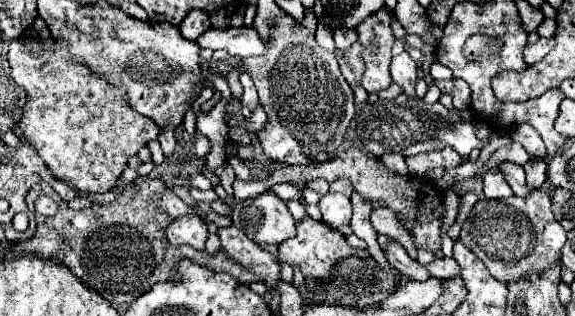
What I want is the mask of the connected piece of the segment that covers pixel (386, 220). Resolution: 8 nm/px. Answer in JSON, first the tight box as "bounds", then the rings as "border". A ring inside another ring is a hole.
{"bounds":[371,207,417,259],"border":[[[377,207],[377,209],[371,213],[371,225],[373,225],[373,229],[375,229],[379,235],[387,235],[387,237],[391,237],[393,241],[403,243],[403,247],[407,249],[407,253],[409,253],[413,259],[417,259],[417,251],[415,251],[415,247],[413,247],[411,235],[409,235],[409,231],[405,231],[405,227],[399,225],[399,221],[397,221],[397,217],[395,217],[393,211],[389,211],[389,209],[385,209],[385,207]]]}

